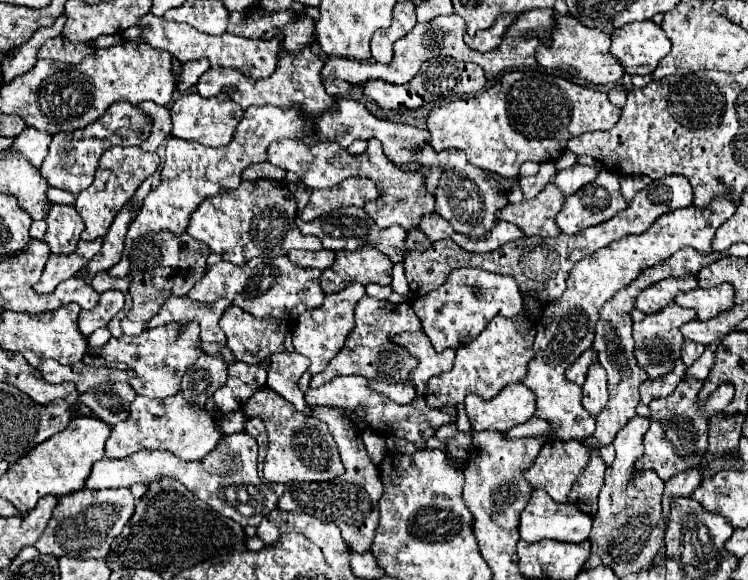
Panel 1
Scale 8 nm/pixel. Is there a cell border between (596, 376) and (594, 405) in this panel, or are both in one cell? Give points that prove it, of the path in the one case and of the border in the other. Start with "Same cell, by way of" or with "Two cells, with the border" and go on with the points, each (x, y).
Same cell, by way of (596, 395)

